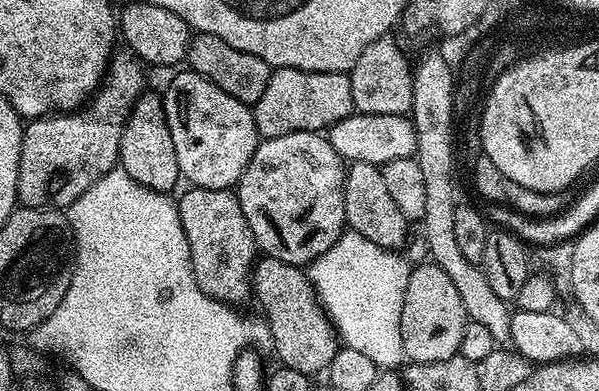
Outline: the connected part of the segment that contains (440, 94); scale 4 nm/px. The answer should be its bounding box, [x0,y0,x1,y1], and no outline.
[412,52,513,350]

